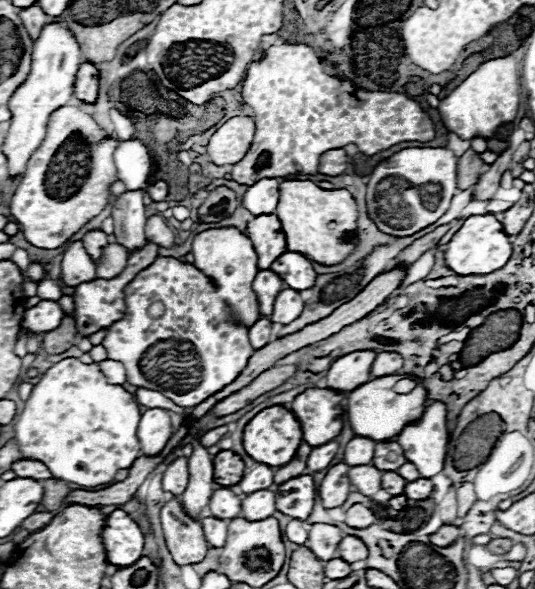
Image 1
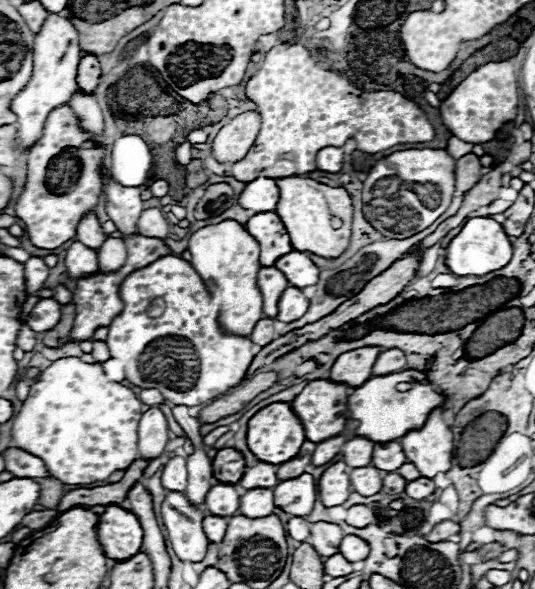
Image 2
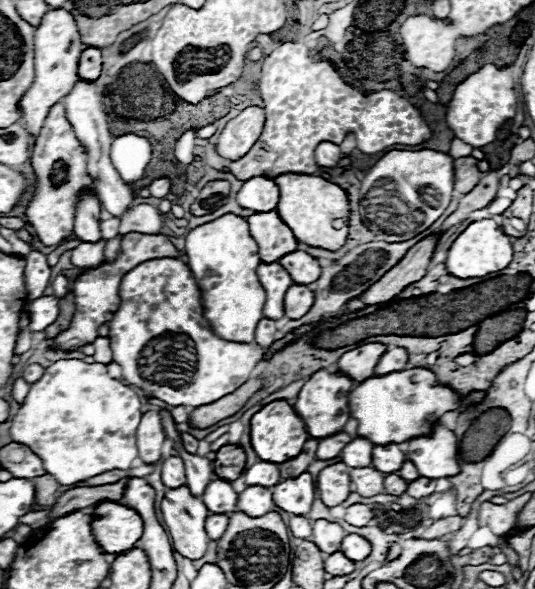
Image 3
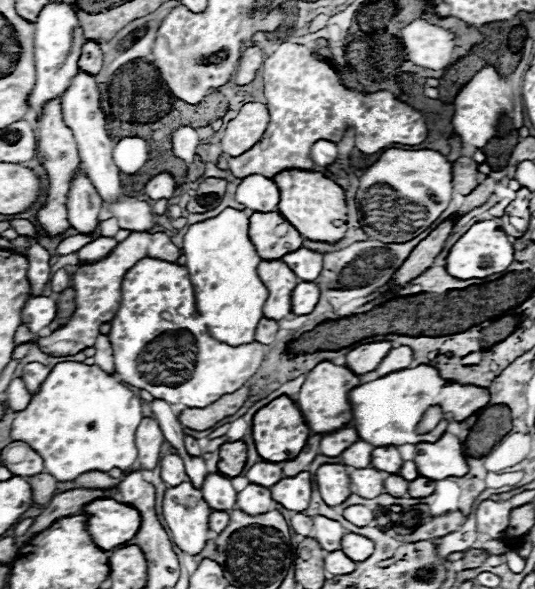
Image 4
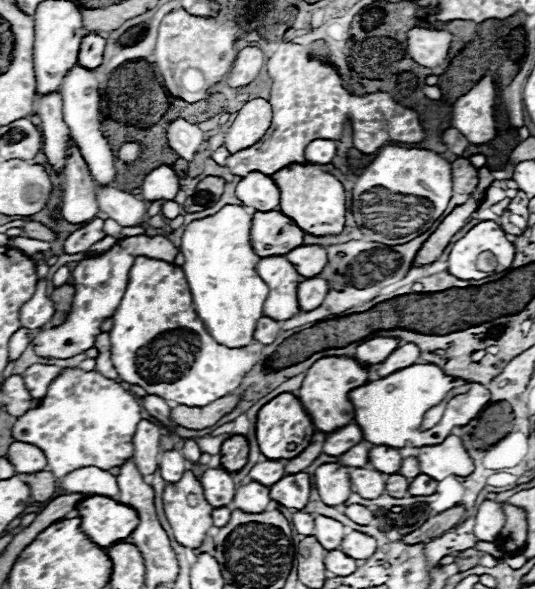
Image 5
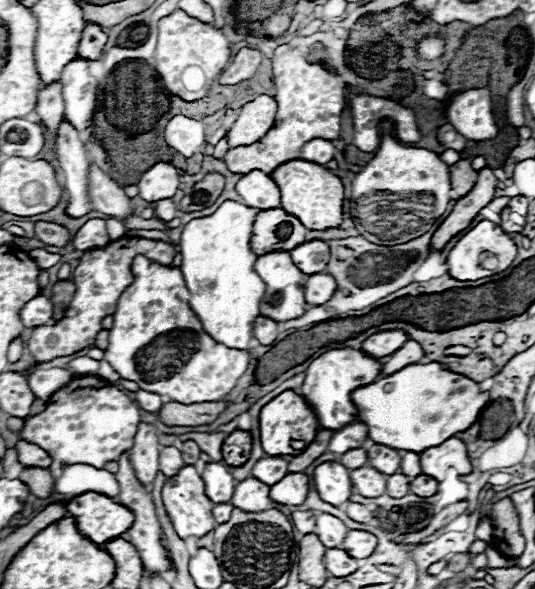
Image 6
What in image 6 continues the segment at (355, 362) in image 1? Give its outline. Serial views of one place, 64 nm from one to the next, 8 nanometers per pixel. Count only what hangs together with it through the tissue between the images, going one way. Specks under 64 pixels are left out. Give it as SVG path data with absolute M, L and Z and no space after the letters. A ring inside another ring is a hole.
M402 330L378 332L378 334L372 334L362 344L362 352L366 352L368 356L374 356L378 360L378 358L384 358L384 356L390 356L392 352L396 352L404 342L406 342L406 334Z

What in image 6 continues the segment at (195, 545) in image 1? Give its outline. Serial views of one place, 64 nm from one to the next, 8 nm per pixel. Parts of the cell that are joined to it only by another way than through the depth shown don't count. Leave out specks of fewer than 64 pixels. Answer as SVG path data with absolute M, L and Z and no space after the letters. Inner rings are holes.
M184 466L174 478L168 478L164 488L162 488L162 500L164 500L164 506L166 506L166 512L172 520L172 526L176 530L176 534L182 538L182 540L188 540L190 536L196 536L196 538L202 538L206 536L210 530L214 530L216 522L214 522L214 516L212 516L212 508L214 504L210 502L210 498L204 494L204 482L202 478L198 476L196 468L194 466Z

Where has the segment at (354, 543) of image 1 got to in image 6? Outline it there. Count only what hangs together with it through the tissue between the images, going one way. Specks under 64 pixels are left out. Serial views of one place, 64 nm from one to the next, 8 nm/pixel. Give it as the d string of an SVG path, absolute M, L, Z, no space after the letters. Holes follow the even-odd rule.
M350 530L342 542L342 548L346 548L346 552L350 552L356 560L368 558L376 548L376 536L364 530Z

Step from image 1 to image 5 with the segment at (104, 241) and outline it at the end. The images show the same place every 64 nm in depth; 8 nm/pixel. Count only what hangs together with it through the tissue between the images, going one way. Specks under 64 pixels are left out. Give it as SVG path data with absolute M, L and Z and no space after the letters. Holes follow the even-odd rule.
M76 146L70 148L64 172L66 172L66 186L64 186L62 216L70 224L86 226L98 214L98 200L90 170Z

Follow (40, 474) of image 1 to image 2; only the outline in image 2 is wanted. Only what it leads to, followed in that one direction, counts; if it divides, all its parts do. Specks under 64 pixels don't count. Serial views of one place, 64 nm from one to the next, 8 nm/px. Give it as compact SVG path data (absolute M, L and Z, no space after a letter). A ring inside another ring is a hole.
M6 448L6 470L12 472L16 478L48 478L50 472L46 470L44 462L38 456L30 456L20 448Z

